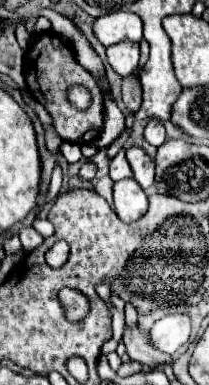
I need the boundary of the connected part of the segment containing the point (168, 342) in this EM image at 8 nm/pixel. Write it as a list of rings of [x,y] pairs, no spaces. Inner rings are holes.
[[[168,314],[150,330],[150,342],[162,352],[176,352],[190,336],[190,318],[186,314]]]

